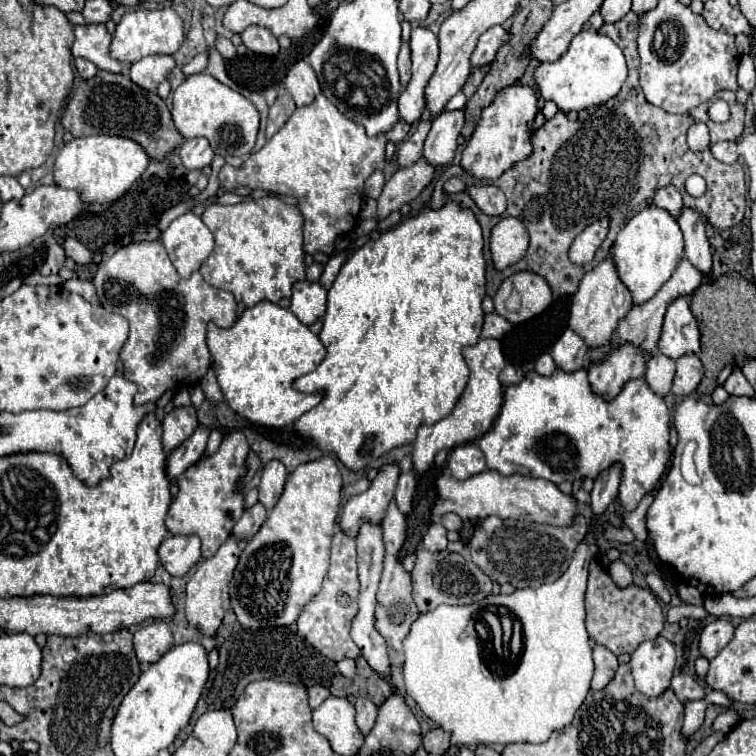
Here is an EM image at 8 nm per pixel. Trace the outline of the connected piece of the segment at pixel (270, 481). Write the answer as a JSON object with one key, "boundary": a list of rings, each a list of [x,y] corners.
{"boundary":[[[272,459],[266,463],[264,471],[262,471],[262,481],[260,481],[260,503],[266,509],[272,509],[276,505],[276,501],[280,499],[280,493],[284,491],[284,483],[286,483],[286,467],[282,461]]]}

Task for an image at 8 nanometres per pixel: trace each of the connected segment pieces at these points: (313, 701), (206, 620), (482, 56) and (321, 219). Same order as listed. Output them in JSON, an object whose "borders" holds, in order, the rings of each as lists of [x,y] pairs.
{"borders":[[[[316,685],[316,687],[310,687],[308,689],[308,705],[310,705],[310,709],[314,711],[322,701],[326,701],[330,697],[330,693],[328,693],[328,689],[324,689],[322,685]]],[[[230,535],[218,549],[218,553],[210,559],[204,559],[198,563],[196,573],[190,577],[186,585],[186,619],[192,627],[200,629],[204,635],[216,635],[216,629],[224,617],[224,613],[230,609],[230,593],[228,585],[234,575],[234,569],[238,565],[240,557],[240,539]]],[[[500,25],[490,27],[486,33],[482,33],[478,37],[478,43],[470,55],[470,65],[478,67],[478,65],[486,65],[492,63],[496,57],[496,51],[500,49],[502,43],[506,43],[510,39],[510,33],[506,33]]],[[[322,93],[306,107],[298,107],[292,117],[286,121],[286,125],[272,137],[268,143],[258,151],[252,153],[242,169],[234,169],[232,165],[224,165],[220,169],[220,185],[224,189],[234,189],[240,185],[248,187],[258,187],[264,191],[274,191],[280,195],[292,195],[300,203],[300,211],[304,215],[304,251],[306,253],[316,253],[324,251],[332,255],[334,251],[334,239],[340,235],[346,235],[348,231],[354,229],[358,223],[360,207],[362,207],[362,191],[364,191],[364,181],[378,169],[384,169],[386,165],[386,143],[402,143],[410,133],[410,125],[402,119],[396,121],[396,125],[388,133],[380,133],[376,137],[368,137],[366,129],[360,123],[354,123],[348,119],[344,113],[336,109]]]]}

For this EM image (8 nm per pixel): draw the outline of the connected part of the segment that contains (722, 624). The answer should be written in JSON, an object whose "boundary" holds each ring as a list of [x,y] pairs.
{"boundary":[[[716,619],[712,623],[708,623],[702,633],[700,633],[700,657],[706,659],[714,659],[720,649],[724,649],[724,645],[730,643],[730,639],[734,637],[734,625],[728,619]]]}

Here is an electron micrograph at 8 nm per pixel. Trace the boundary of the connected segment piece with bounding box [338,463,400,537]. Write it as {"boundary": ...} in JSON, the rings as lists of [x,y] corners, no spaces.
{"boundary":[[[396,463],[382,465],[378,469],[378,475],[374,477],[374,481],[370,483],[368,491],[352,497],[344,505],[344,511],[342,511],[342,517],[338,523],[340,529],[346,531],[348,535],[356,537],[358,525],[362,521],[372,521],[372,523],[382,521],[386,507],[394,497],[398,475],[400,475],[400,467]]]}

